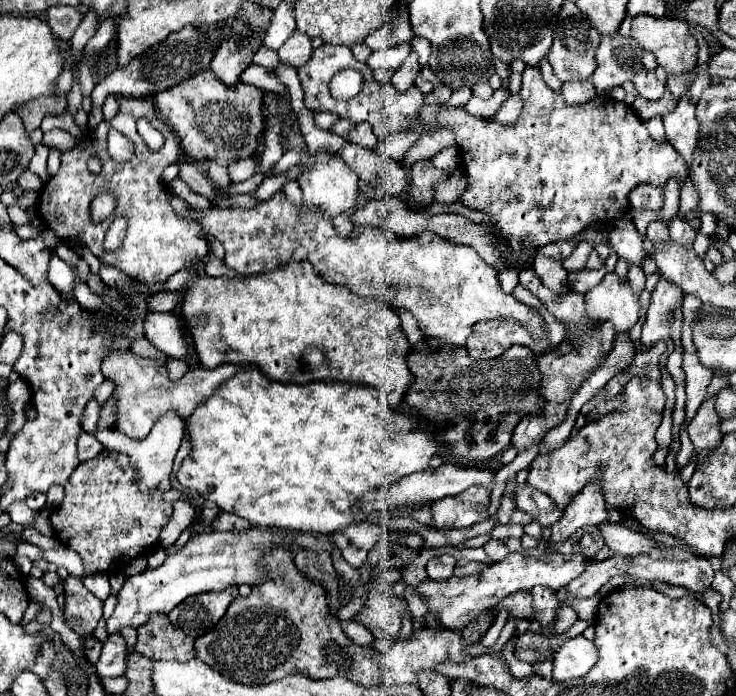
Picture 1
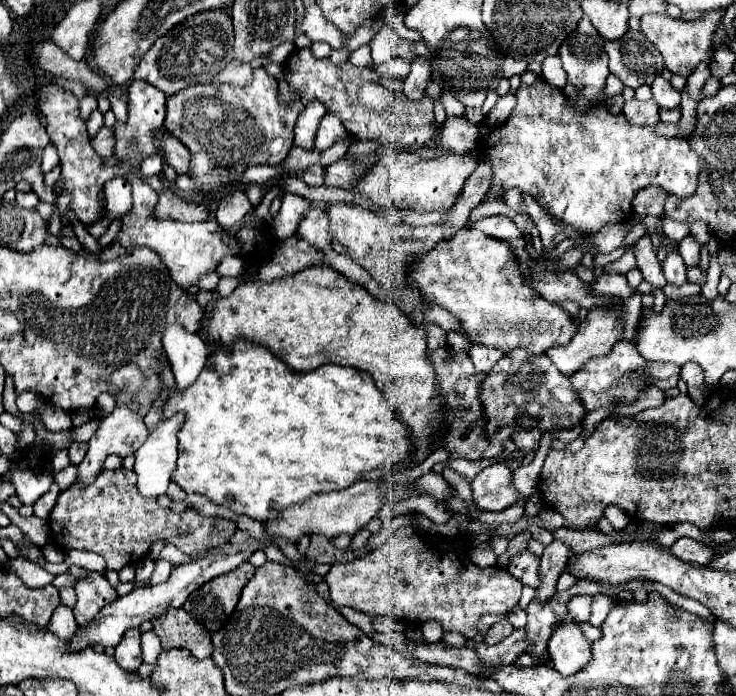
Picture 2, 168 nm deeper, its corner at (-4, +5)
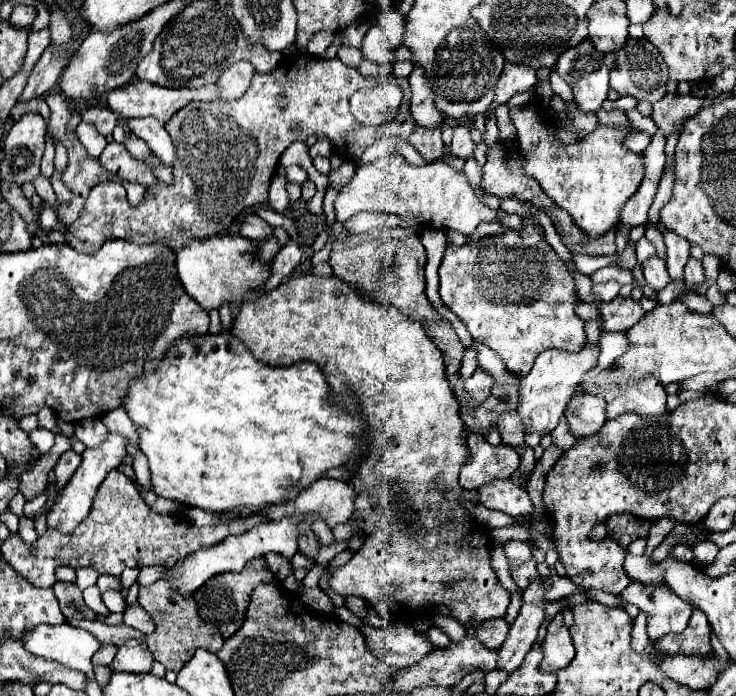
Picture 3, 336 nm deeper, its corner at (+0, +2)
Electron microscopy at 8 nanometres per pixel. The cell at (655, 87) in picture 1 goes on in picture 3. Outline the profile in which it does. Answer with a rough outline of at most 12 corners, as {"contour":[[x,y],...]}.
{"contour":[[665,95],[651,119],[665,137],[699,113],[703,99]]}

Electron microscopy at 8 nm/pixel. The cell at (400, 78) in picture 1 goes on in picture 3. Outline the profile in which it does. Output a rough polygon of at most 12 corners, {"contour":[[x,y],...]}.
{"contour":[[413,69],[411,115],[421,127],[441,129],[423,69]]}

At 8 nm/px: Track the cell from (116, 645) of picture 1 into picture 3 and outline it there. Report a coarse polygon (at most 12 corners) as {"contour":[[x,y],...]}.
{"contour":[[139,639],[119,647],[109,669],[149,673],[151,651]]}

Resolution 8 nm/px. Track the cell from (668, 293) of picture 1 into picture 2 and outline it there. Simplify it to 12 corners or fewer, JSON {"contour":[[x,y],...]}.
{"contour":[[669,252],[663,262],[663,274],[669,284],[687,282],[683,258]]}

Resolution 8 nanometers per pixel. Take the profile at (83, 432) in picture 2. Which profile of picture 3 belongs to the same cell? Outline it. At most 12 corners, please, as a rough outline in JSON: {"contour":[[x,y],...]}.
{"contour":[[55,437],[55,445],[21,477],[25,501],[47,489],[47,473],[59,455],[69,449],[69,439]]}

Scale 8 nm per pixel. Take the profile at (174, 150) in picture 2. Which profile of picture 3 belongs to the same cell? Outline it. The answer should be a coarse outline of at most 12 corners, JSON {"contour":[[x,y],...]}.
{"contour":[[133,117],[127,127],[163,163],[175,161],[175,147],[163,123]]}

